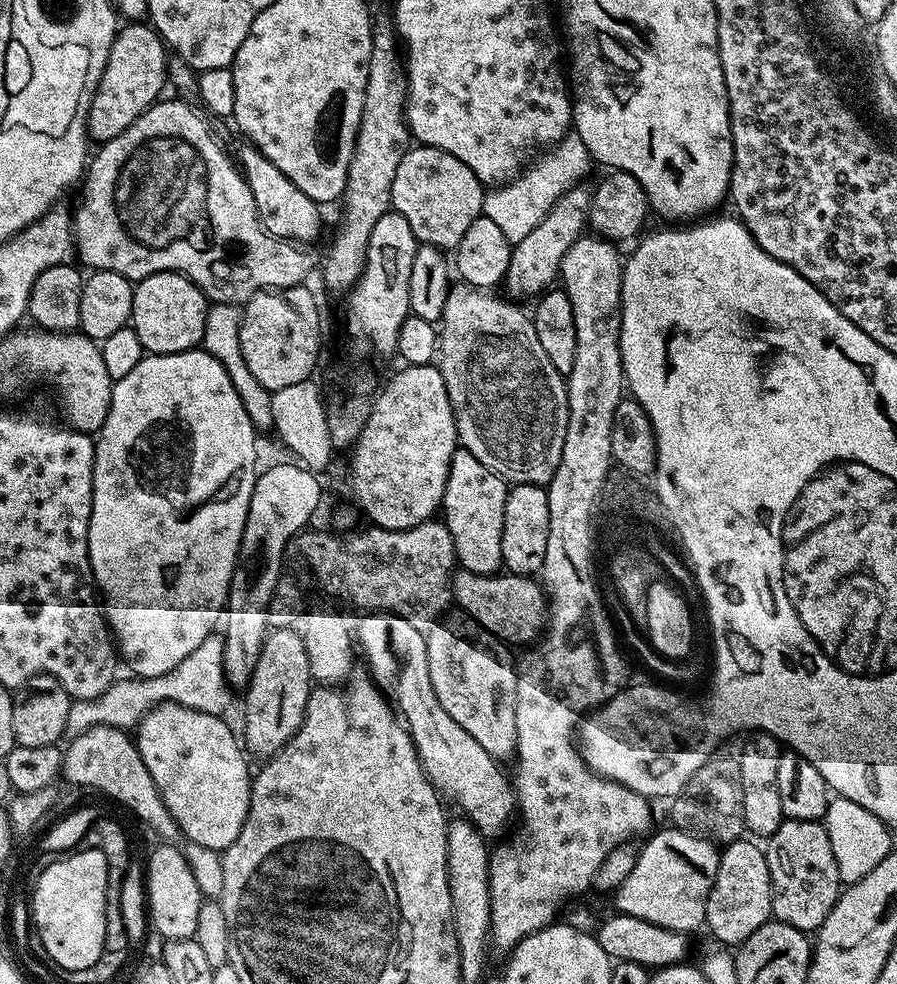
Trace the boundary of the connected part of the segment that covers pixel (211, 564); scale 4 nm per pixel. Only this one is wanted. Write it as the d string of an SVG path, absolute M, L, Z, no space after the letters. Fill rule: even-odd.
M168 350L165 356L152 356L152 354L143 356L138 362L138 366L134 366L134 370L130 370L130 374L126 374L126 378L113 383L112 405L109 406L106 418L99 425L99 428L100 437L97 435L94 440L96 453L92 463L92 509L90 510L90 526L88 527L88 557L92 567L92 579L95 580L99 595L102 597L102 611L114 637L114 643L119 655L122 657L123 663L124 660L128 663L129 670L127 671L137 677L153 677L166 674L168 671L174 670L184 658L190 658L190 654L194 654L194 650L198 650L202 646L202 642L213 635L211 633L212 627L219 620L221 623L222 613L229 603L227 600L228 596L230 597L232 574L236 571L240 554L240 543L242 542L242 530L246 526L246 514L250 510L250 496L254 494L254 486L258 475L258 467L256 468L256 439L258 439L258 433L246 414L246 406L242 406L242 398L238 398L234 382L230 380L230 374L224 369L222 362L218 362L218 358L214 358L209 352L203 350Z

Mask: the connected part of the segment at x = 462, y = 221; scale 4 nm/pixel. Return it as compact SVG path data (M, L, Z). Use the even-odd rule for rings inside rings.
M412 146L402 162L398 162L392 183L391 207L410 222L410 230L414 230L420 244L455 250L458 242L462 242L462 234L466 234L482 215L485 195L485 185L466 162L458 162L454 154L446 154L437 148Z

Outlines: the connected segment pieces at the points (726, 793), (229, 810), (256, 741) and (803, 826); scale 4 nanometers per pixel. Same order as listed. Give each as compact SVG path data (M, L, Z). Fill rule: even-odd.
M713 758L701 766L690 778L690 782L671 801L671 827L680 828L692 836L702 836L705 840L731 844L741 839L744 827L742 810L742 790L740 789L740 769L728 760Z
M162 703L149 709L134 728L138 754L142 754L142 762L146 762L146 770L150 770L150 778L154 780L166 810L170 810L174 822L180 827L181 837L219 853L223 853L234 842L234 838L238 838L246 822L252 793L250 771L244 761L245 749L226 720L184 705Z
M293 627L273 629L264 639L263 648L260 651L258 662L255 664L254 674L251 682L244 690L244 736L242 732L242 742L245 749L260 756L267 758L275 755L285 745L288 740L301 726L304 721L305 708L311 696L312 675L310 674L309 655L306 654L304 639Z
M785 818L773 836L767 837L764 853L770 882L772 883L772 914L784 924L794 926L805 934L815 933L826 922L830 910L836 904L842 891L842 881L838 874L838 862L834 859L834 846L830 846L828 832L818 820L790 820Z

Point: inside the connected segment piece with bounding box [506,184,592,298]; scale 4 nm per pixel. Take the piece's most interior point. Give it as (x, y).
(535, 263)

